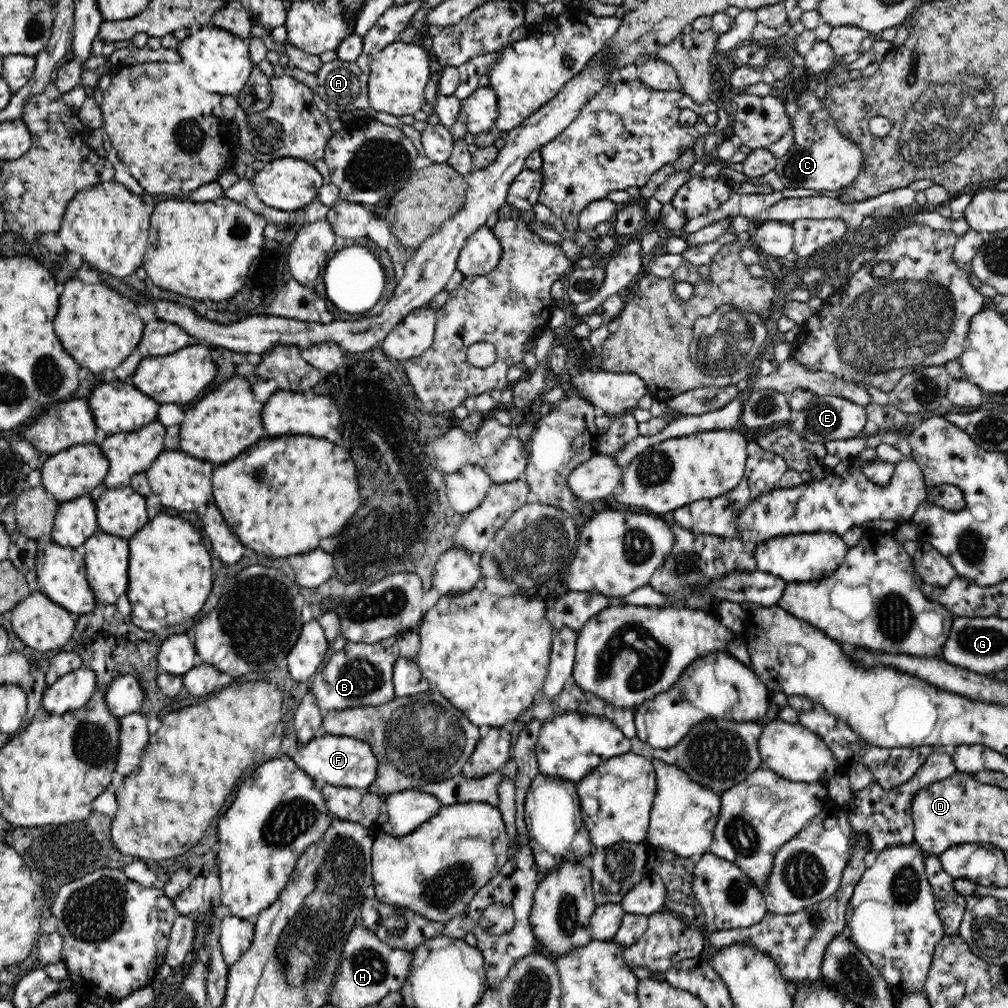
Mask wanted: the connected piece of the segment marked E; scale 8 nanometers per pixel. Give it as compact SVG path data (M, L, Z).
M814 396L813 400L799 410L789 423L801 438L808 442L826 443L834 440L852 440L863 433L866 425L866 409L846 398L836 396Z

